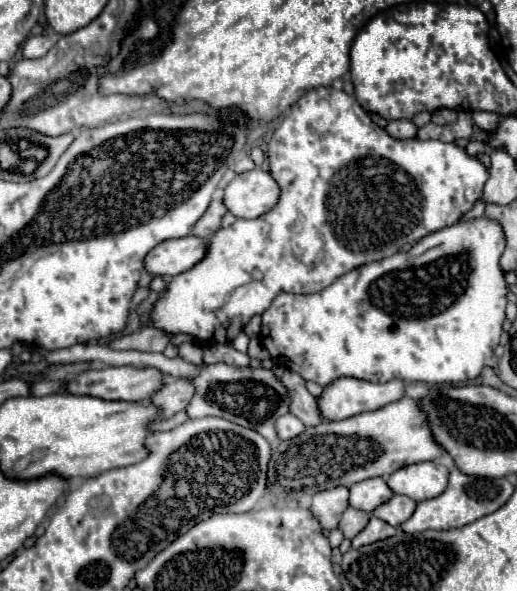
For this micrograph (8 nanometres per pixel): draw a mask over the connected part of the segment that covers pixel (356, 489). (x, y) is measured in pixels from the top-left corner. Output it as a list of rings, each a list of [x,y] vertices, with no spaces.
[[[383,477],[365,479],[363,483],[355,483],[349,487],[349,507],[357,507],[371,513],[377,505],[385,503],[391,495],[393,491],[387,487]]]

